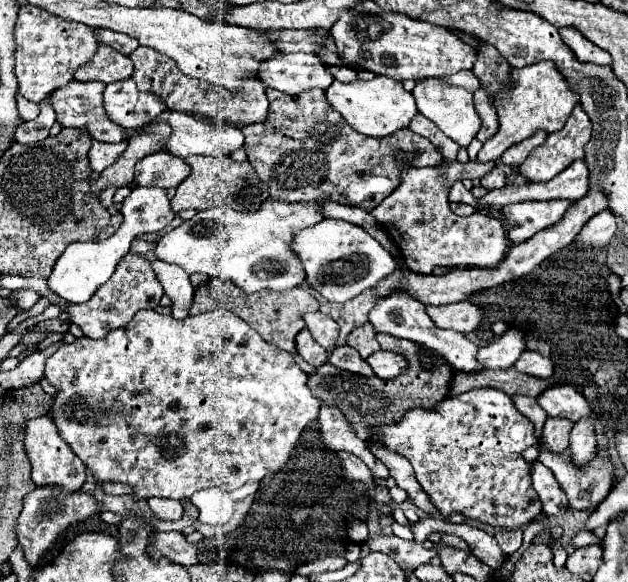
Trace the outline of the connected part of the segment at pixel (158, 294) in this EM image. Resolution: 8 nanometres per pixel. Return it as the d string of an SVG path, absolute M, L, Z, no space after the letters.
M126 255L118 263L118 267L116 267L114 275L110 277L110 281L106 281L94 293L94 297L88 303L74 305L74 303L62 301L60 297L56 297L54 293L50 293L50 289L46 287L46 279L24 279L22 289L34 289L42 297L48 297L54 305L68 305L70 307L70 315L72 315L72 323L80 325L82 331L84 331L84 335L90 337L90 339L102 339L110 331L126 325L134 317L134 313L138 309L154 309L154 307L158 307L160 299L164 295L164 289L162 289L160 281L158 281L156 273L150 267L150 261L146 261L144 257L138 257L138 255Z

